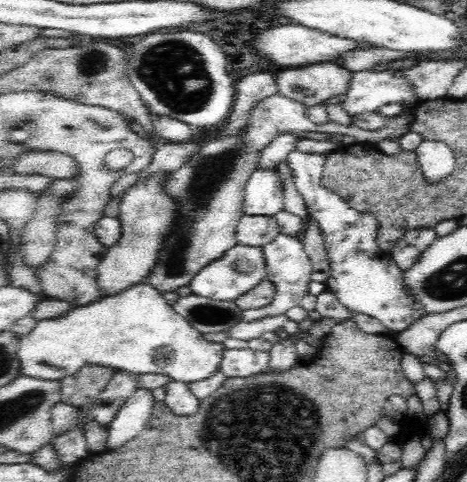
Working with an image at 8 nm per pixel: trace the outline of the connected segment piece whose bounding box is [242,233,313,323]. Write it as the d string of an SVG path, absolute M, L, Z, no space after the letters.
M278 234L272 242L263 247L263 254L266 260L266 279L274 285L273 300L270 305L258 310L249 309L242 312L242 321L246 323L263 320L264 318L286 315L288 310L294 309L301 298L308 292L308 284L312 282L312 264L310 256L306 253L303 240L289 234Z

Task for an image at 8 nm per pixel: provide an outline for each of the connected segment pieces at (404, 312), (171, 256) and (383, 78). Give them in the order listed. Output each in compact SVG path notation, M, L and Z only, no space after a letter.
M298 150L286 157L291 166L295 187L304 197L309 214L322 229L325 248L329 257L331 276L326 282L340 303L354 315L376 318L390 333L401 333L418 318L426 316L422 303L411 298L404 272L390 258L388 252L378 247L378 221L373 214L350 208L342 197L322 186L321 176L327 154L305 153Z
M280 93L269 96L254 105L243 131L231 137L206 140L197 153L167 176L165 191L177 202L179 215L162 243L158 264L146 283L160 292L177 292L181 287L189 287L204 266L226 256L226 252L238 244L236 230L245 215L245 186L250 175L259 168L262 150L274 138L288 132L314 131L315 124L308 119L306 108L308 105Z
M389 69L352 71L345 94L346 98L338 105L351 117L354 114L375 112L390 102L407 102L412 108L420 101L414 94L412 83L397 74L397 70Z

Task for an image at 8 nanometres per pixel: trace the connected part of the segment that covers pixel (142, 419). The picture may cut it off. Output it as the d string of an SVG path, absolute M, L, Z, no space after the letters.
M137 389L130 395L108 426L106 448L109 450L120 448L132 438L136 438L146 426L155 404L150 389Z

